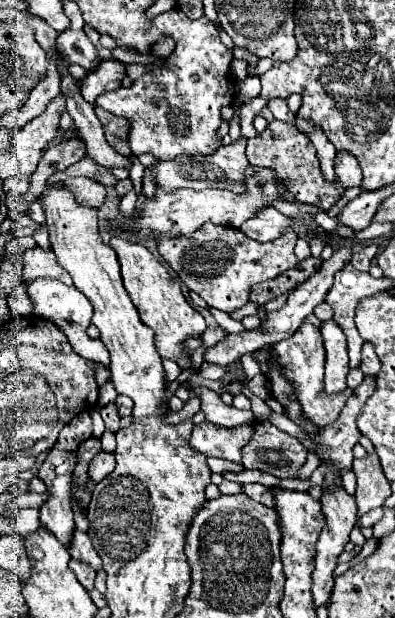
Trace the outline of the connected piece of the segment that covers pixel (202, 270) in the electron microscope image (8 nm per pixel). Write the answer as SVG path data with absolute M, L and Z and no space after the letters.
M211 222L189 234L189 238L159 238L157 250L163 260L177 272L185 286L197 292L211 308L223 312L235 312L249 302L249 290L257 282L267 282L297 266L293 254L297 234L287 230L273 242L257 242L245 236L241 230L229 226L213 226Z

